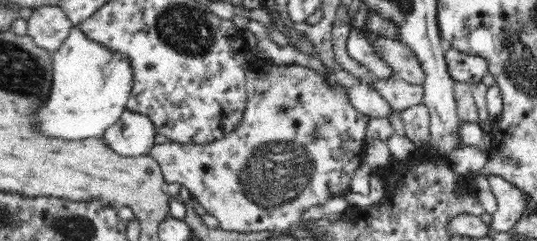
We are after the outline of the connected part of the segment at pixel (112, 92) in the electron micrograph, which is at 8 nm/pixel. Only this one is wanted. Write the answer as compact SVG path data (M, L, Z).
M79 26L72 27L67 40L51 55L53 88L47 102L35 112L37 130L51 138L63 138L63 140L101 139L104 132L126 111L126 104L133 86L133 71L131 71L129 59L124 54L109 50L102 44L87 38Z

